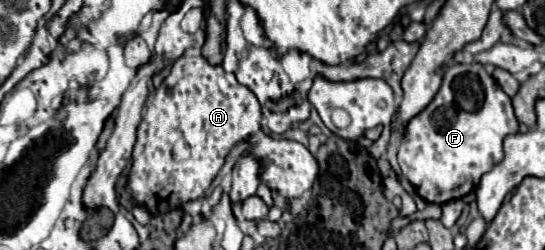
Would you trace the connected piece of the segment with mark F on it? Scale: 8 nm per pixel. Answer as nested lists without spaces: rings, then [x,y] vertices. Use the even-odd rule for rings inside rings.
[[[451,63],[445,69],[437,97],[401,131],[397,153],[401,173],[425,201],[441,205],[441,223],[453,227],[463,211],[461,197],[471,193],[481,175],[503,159],[503,139],[517,131],[519,123],[511,97],[503,93],[483,65]]]

